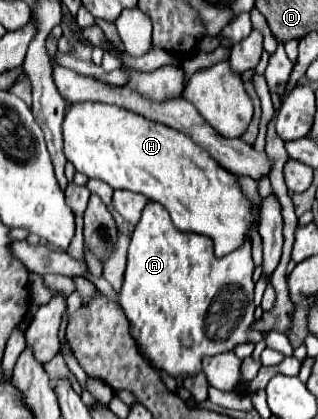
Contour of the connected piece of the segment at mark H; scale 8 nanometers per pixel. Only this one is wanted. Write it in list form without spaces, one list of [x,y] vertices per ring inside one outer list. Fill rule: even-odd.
[[[78,103],[66,109],[62,123],[64,155],[76,167],[76,171],[90,179],[100,179],[112,189],[126,189],[142,193],[144,197],[160,203],[172,217],[174,225],[184,233],[206,235],[214,241],[214,255],[224,257],[244,245],[244,239],[252,239],[252,231],[260,221],[260,213],[254,211],[254,203],[242,193],[238,177],[226,173],[208,151],[200,149],[190,137],[170,129],[168,125],[146,121],[142,115],[118,109],[116,105],[102,103]]]

